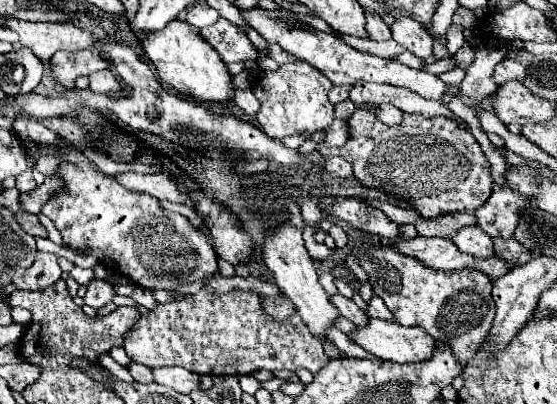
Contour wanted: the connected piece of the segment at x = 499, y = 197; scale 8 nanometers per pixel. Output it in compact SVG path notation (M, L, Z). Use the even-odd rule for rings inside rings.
M494 186L492 196L484 206L480 206L474 216L476 224L488 232L492 238L512 238L516 226L518 226L518 206L516 204L526 204L530 198L522 198L522 194L514 194L510 186Z

